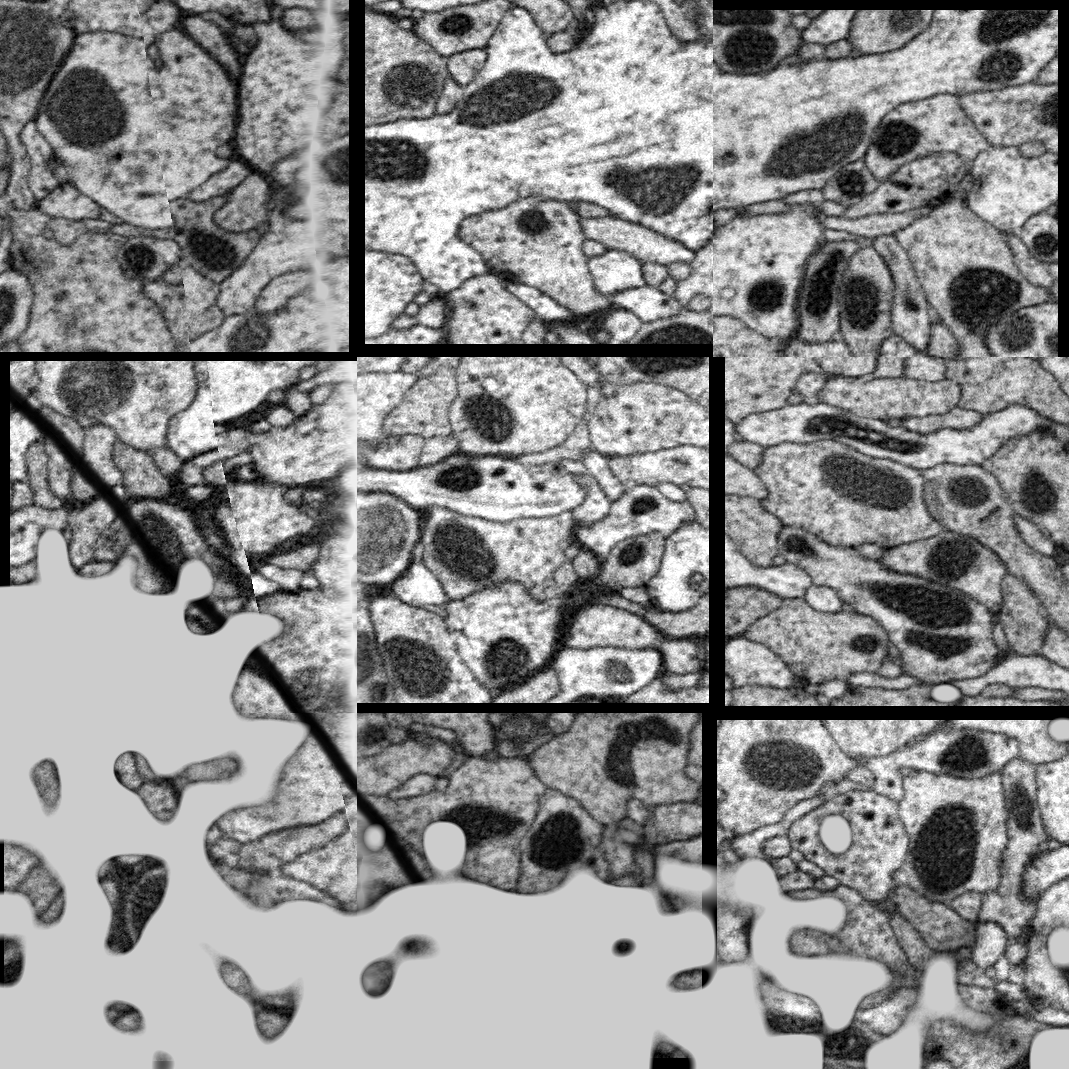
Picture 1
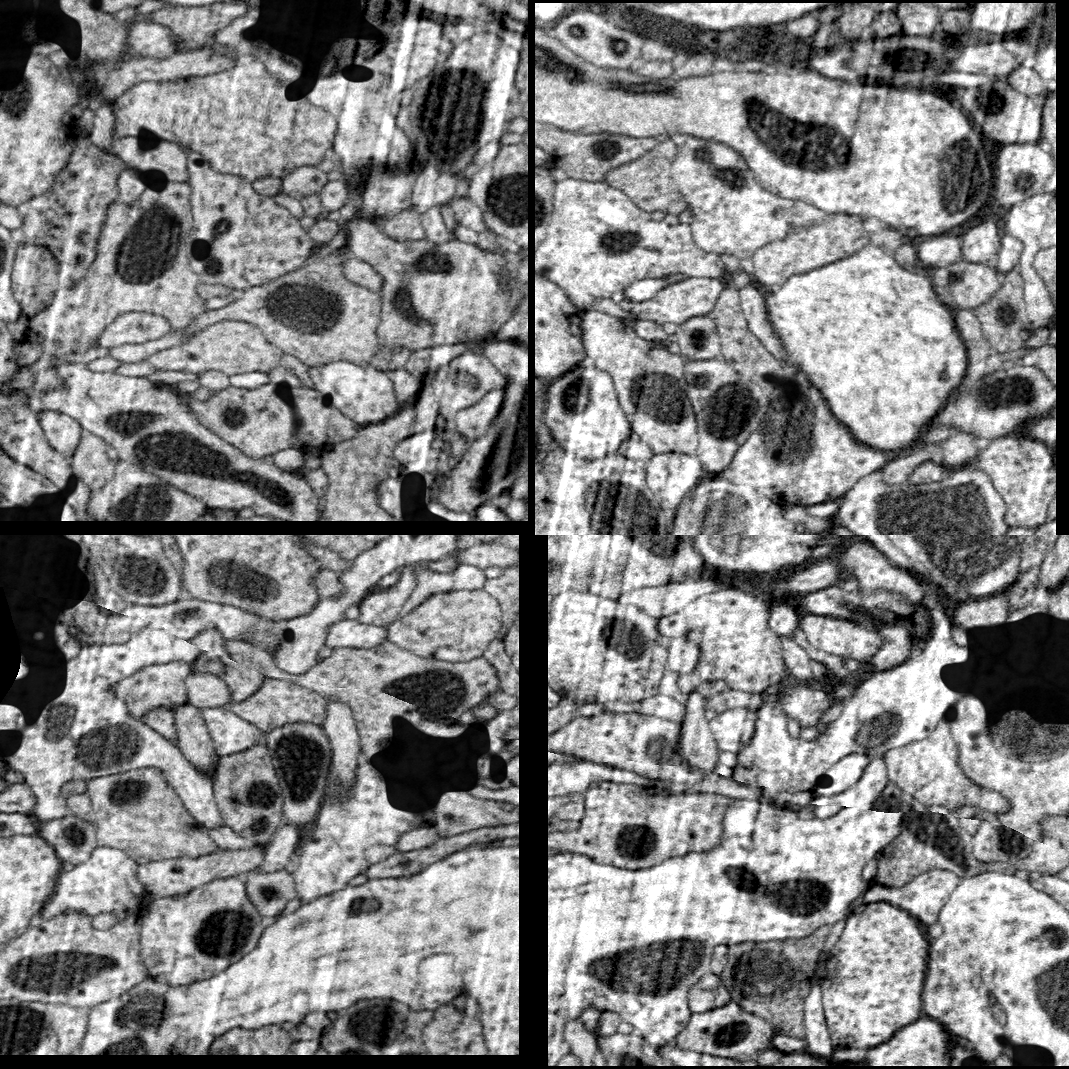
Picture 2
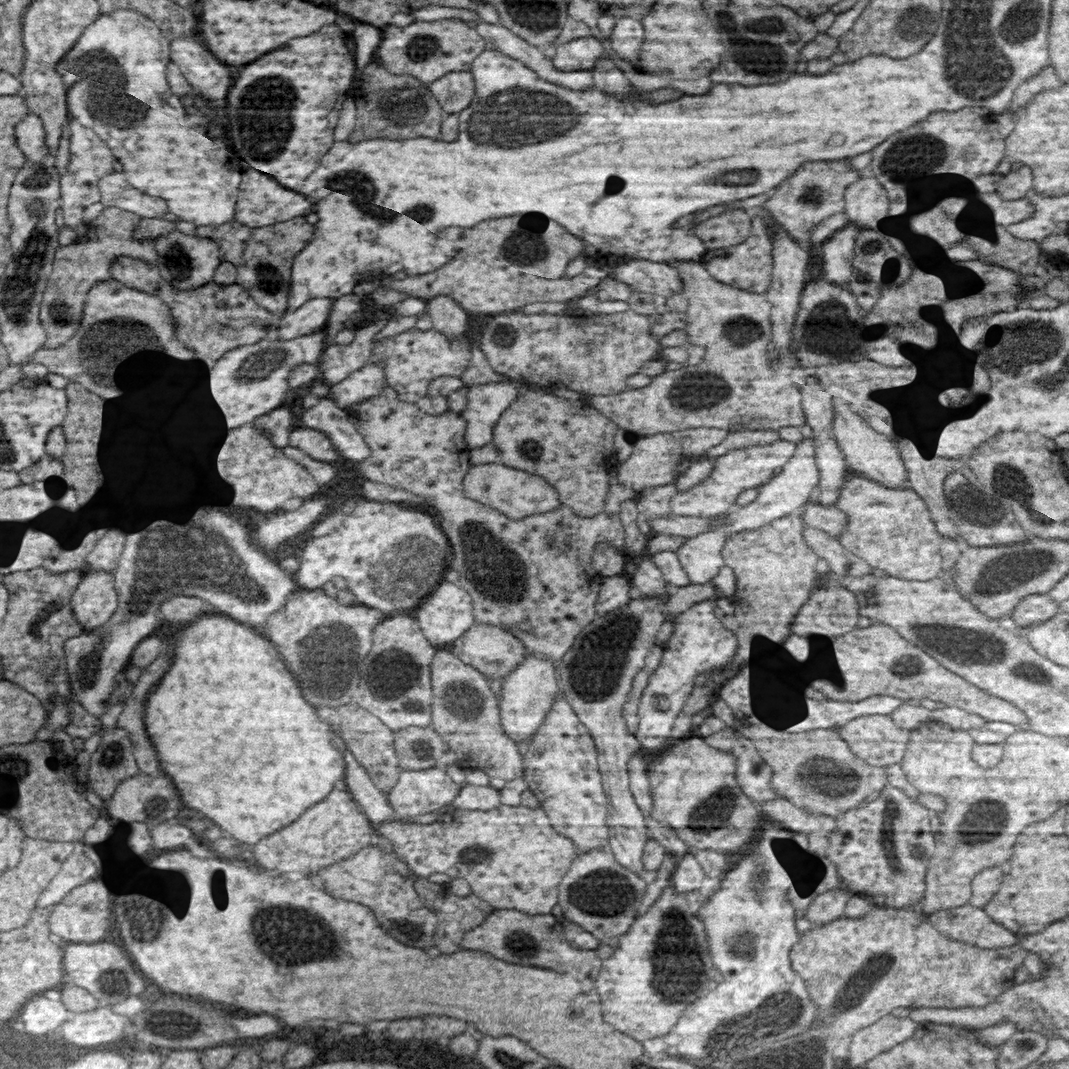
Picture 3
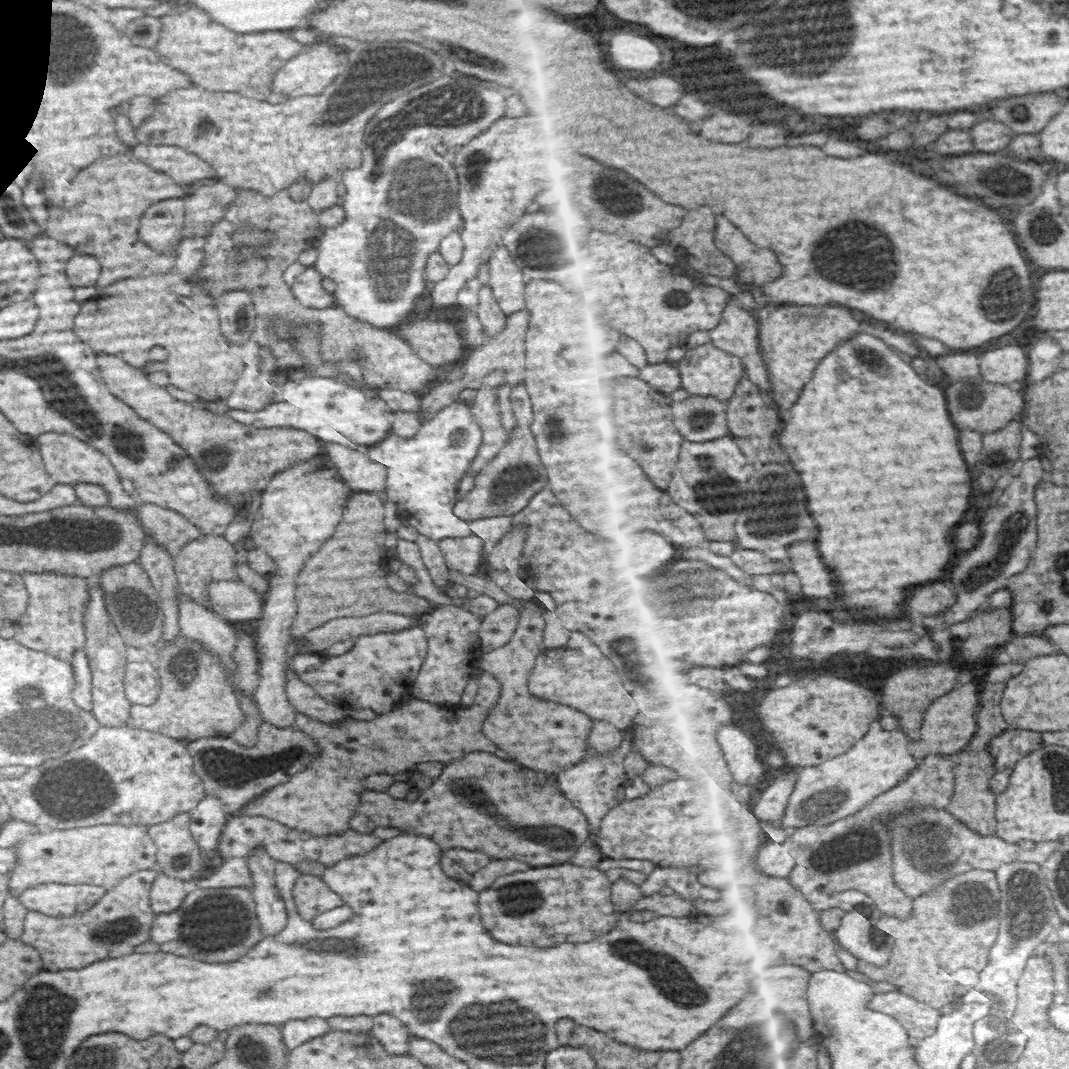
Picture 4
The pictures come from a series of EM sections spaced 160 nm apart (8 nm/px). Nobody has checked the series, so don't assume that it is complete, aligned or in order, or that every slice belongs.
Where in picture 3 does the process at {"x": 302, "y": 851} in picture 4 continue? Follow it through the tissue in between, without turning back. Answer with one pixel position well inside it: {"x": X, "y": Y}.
{"x": 644, "y": 277}

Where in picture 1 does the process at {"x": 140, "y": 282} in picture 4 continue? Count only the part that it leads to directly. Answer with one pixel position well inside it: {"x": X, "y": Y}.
{"x": 958, "y": 827}

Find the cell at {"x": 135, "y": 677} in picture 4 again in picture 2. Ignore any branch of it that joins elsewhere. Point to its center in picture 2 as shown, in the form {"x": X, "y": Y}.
{"x": 202, "y": 689}

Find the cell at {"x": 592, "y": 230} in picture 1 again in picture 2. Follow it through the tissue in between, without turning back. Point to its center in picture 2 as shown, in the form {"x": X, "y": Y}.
{"x": 405, "y": 709}

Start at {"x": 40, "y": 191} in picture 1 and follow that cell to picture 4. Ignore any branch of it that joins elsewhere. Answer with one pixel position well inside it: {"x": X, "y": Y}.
{"x": 938, "y": 1056}

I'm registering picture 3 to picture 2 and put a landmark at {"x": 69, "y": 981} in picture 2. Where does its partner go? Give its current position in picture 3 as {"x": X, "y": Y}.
{"x": 1063, "y": 107}

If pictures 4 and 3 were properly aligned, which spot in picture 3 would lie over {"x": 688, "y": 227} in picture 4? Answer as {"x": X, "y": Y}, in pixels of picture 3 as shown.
{"x": 460, "y": 926}

